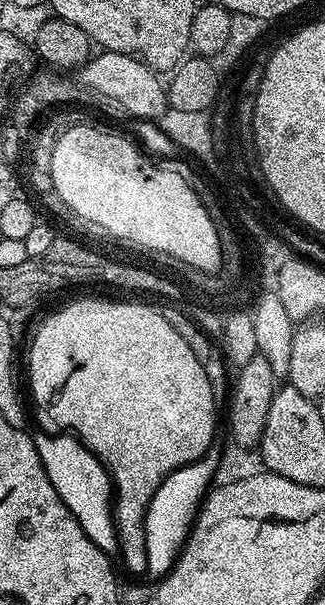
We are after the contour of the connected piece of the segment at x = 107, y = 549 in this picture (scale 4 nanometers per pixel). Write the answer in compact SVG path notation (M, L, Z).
M32 401L32 405L32 421L38 424L38 430L33 430L32 433L34 446L40 455L42 466L46 468L52 487L56 487L60 499L72 511L88 539L92 539L92 543L96 543L96 547L100 547L107 557L121 559L124 550L118 538L118 528L114 525L112 506L118 502L118 493L122 493L122 485L118 485L118 477L114 477L114 465L110 465L110 461L106 461L106 457L102 457L102 453L98 453L98 449L94 449L94 445L90 445L90 441L86 441L86 437L82 437L78 429L74 429L74 425L62 425L62 421L54 421L54 417L50 417L50 409L46 409L42 401Z

